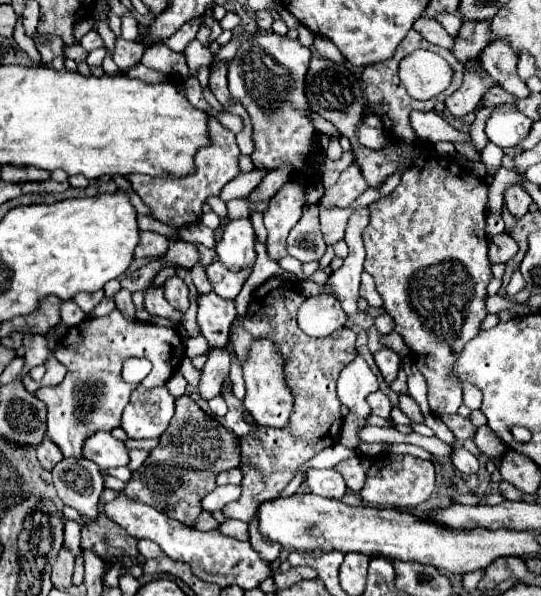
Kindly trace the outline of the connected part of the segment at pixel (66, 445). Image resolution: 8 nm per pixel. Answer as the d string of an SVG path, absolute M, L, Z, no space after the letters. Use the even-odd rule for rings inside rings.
M117 309L105 317L99 319L85 319L79 325L71 327L65 337L59 339L55 357L67 367L65 379L55 385L55 387L39 387L35 395L47 405L47 437L61 449L63 457L85 457L83 455L83 441L91 437L97 431L113 431L121 427L121 413L125 405L129 403L129 395L135 389L135 385L129 385L121 377L121 365L127 357L145 357L153 363L153 371L141 385L145 387L159 387L165 385L167 379L173 375L173 371L179 367L183 359L183 341L179 333L171 327L161 327L161 325L147 325L139 321L129 321L125 319Z

